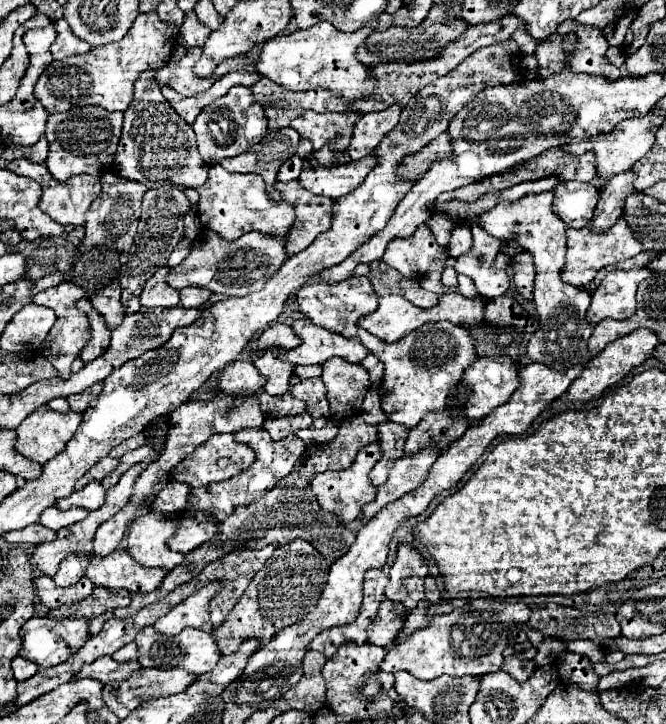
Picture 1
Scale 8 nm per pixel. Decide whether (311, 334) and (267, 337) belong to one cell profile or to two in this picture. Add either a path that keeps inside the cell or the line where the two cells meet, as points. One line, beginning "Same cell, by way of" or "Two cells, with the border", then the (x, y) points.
Two cells, with the border (271, 352), (274, 348), (284, 352), (299, 348), (302, 339), (295, 333), (292, 326)

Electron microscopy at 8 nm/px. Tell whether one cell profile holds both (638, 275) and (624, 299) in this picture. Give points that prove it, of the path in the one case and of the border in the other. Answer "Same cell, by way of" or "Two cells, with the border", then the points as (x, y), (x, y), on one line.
Same cell, by way of (628, 285)

